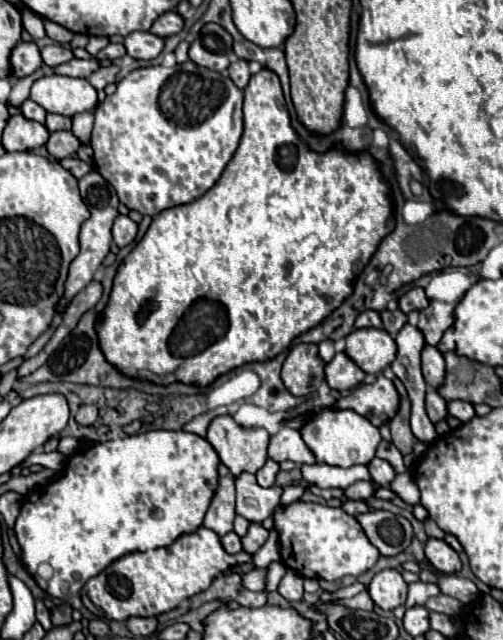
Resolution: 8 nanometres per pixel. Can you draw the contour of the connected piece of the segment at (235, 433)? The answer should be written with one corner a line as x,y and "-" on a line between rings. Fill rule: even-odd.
232,415
214,417
208,425
208,443
218,453
220,461
236,477
242,471
256,473
266,463
268,431
266,429
246,429
234,421

